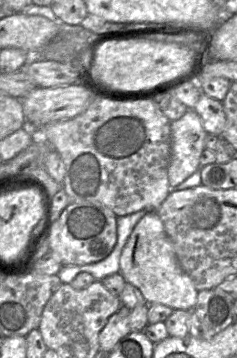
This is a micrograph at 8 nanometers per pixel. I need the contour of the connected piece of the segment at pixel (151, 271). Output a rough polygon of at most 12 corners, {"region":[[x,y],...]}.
{"region":[[156,211],[134,227],[120,273],[148,304],[193,311],[198,291]]}

